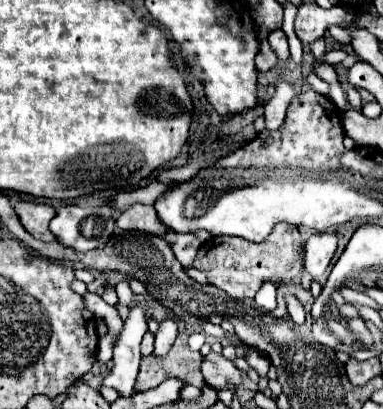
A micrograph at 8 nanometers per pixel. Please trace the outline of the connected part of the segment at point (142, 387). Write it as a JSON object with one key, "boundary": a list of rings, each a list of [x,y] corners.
{"boundary":[[[183,331],[175,339],[175,345],[165,357],[159,355],[145,355],[141,359],[141,369],[139,369],[139,387],[137,391],[147,391],[151,387],[157,387],[163,383],[167,377],[179,377],[189,385],[203,387],[205,379],[201,375],[201,361],[203,355],[199,351],[191,351],[187,347],[189,335]]]}

